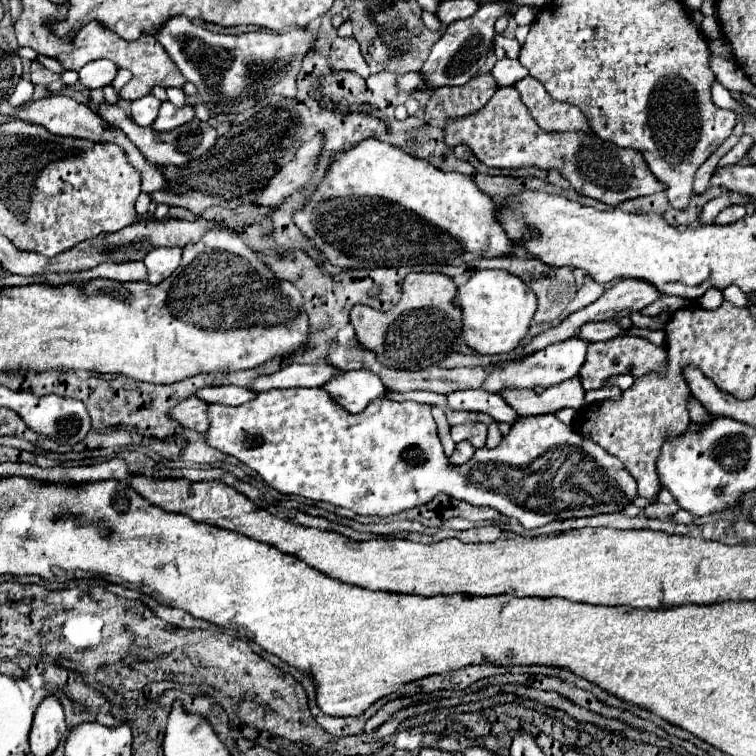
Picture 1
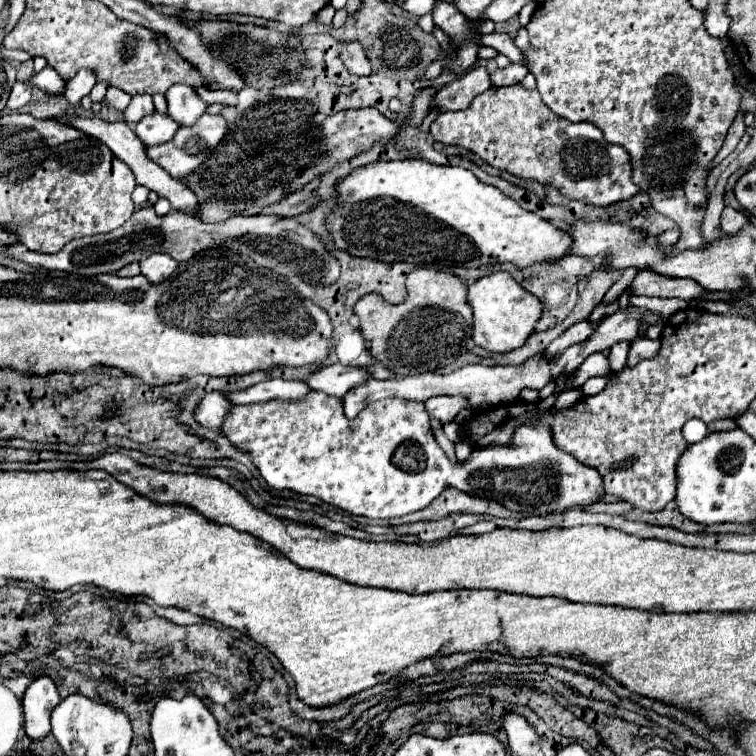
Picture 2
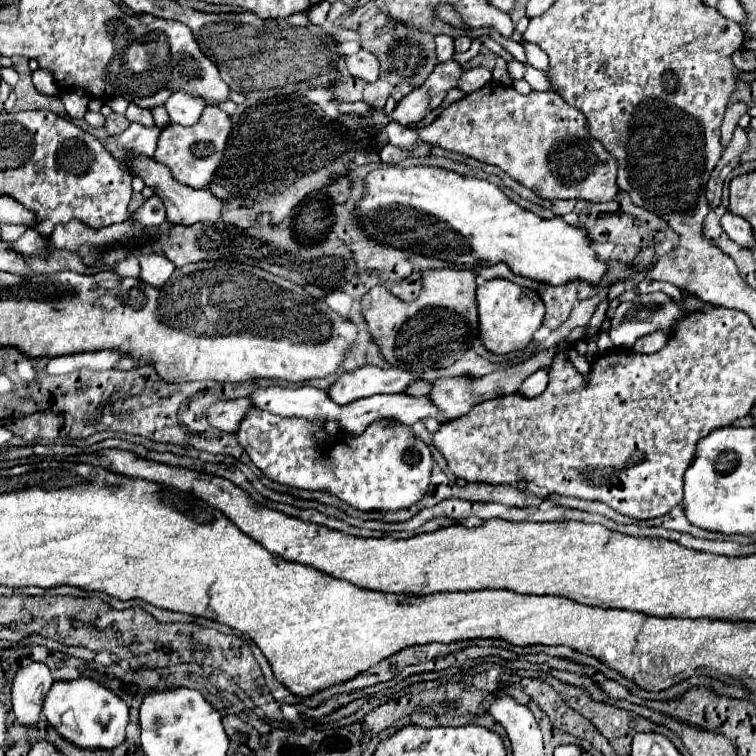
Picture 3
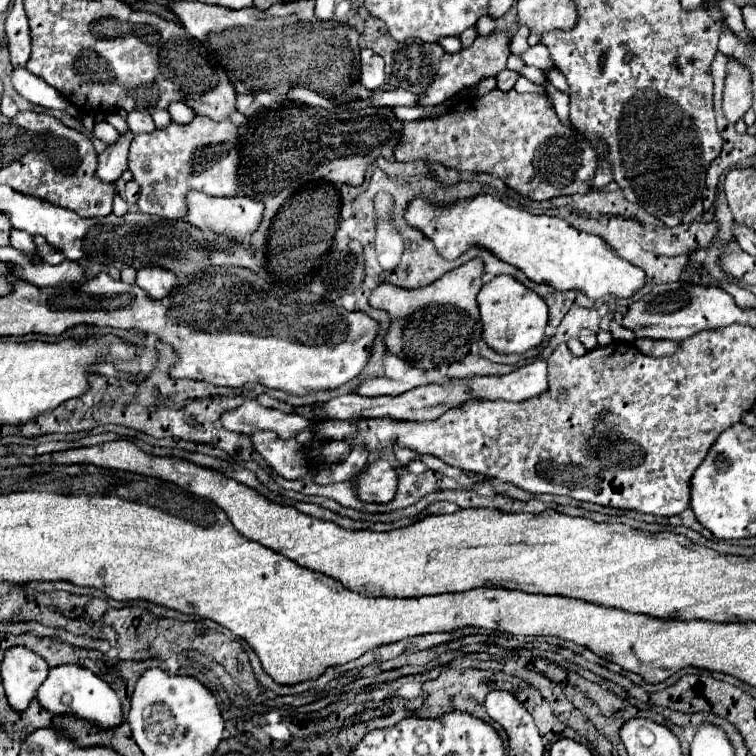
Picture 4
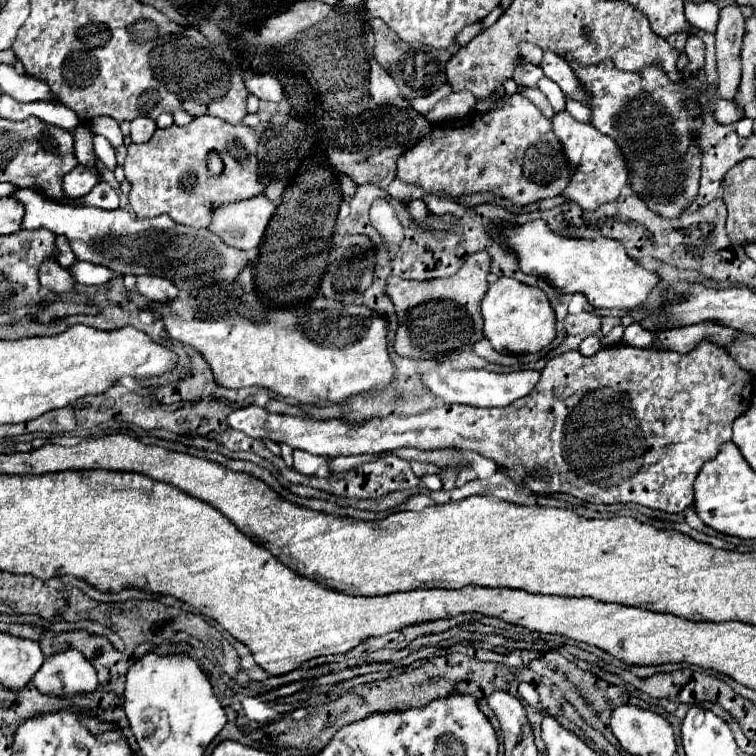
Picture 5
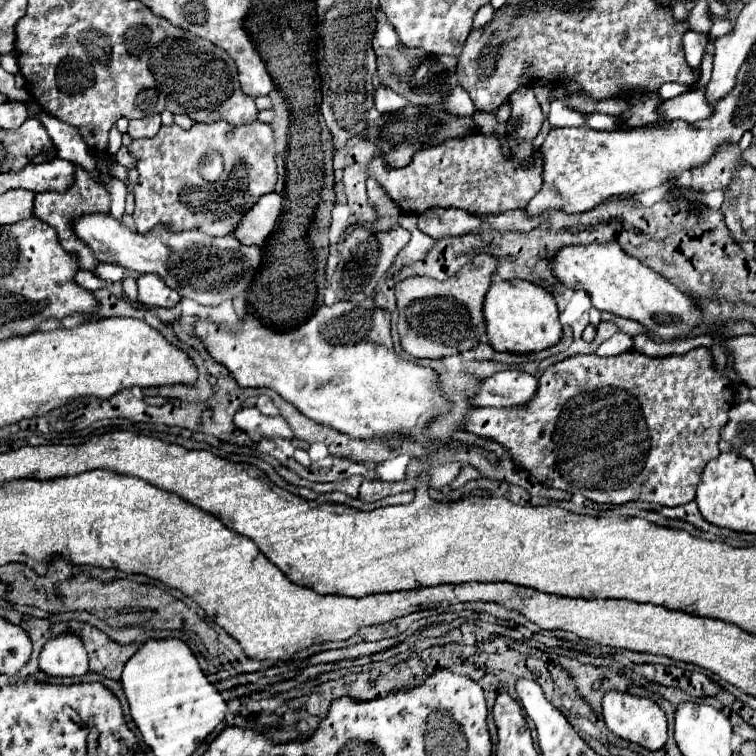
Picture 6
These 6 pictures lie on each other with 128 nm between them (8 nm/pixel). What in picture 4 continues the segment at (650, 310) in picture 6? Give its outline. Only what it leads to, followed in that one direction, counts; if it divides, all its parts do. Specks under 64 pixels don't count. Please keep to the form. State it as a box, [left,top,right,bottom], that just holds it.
[404,194,646,300]

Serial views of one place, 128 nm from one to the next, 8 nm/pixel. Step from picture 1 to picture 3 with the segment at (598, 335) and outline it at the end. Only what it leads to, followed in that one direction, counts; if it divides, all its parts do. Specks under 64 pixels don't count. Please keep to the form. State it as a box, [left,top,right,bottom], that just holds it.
[428,344,560,420]

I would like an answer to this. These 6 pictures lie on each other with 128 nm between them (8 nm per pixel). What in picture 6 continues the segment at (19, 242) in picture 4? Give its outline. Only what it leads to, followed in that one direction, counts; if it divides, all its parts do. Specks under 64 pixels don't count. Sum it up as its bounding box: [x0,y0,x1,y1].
[74,270,104,290]

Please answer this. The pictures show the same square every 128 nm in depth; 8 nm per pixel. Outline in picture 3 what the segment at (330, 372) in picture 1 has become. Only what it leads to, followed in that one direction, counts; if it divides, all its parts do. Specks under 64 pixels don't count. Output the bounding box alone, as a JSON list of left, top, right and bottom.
[326,366,414,406]

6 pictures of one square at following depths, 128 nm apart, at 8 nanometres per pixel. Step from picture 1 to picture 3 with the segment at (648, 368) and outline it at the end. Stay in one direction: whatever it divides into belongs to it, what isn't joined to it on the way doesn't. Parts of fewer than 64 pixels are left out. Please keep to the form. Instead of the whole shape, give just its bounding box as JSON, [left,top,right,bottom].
[632,332,668,354]

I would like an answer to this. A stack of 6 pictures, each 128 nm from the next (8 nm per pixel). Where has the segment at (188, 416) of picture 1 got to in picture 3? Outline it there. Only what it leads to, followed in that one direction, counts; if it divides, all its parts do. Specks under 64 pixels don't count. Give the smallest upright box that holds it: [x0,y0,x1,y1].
[206,398,250,432]

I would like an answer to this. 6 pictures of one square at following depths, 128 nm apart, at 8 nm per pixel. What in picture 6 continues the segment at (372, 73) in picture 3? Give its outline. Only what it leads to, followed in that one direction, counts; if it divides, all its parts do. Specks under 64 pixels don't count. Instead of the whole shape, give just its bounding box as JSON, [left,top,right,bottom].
[374,86,408,112]

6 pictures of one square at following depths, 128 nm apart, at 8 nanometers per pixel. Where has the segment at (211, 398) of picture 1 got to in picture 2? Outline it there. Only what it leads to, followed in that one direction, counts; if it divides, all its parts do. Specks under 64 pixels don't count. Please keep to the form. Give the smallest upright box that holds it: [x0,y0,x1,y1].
[224,380,310,404]

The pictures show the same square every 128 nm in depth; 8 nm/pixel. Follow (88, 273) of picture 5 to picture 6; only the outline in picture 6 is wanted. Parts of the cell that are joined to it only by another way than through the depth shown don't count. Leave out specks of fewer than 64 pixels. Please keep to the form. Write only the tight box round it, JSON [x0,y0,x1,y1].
[92,264,124,282]

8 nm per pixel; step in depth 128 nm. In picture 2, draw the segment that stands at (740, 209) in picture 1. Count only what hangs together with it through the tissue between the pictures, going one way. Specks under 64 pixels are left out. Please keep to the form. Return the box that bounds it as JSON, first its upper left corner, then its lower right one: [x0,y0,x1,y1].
[720,206,748,234]

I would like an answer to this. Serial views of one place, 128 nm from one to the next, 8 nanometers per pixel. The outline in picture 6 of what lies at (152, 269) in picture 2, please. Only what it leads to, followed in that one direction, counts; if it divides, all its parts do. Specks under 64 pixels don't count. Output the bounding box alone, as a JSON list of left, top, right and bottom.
[138,274,180,308]

